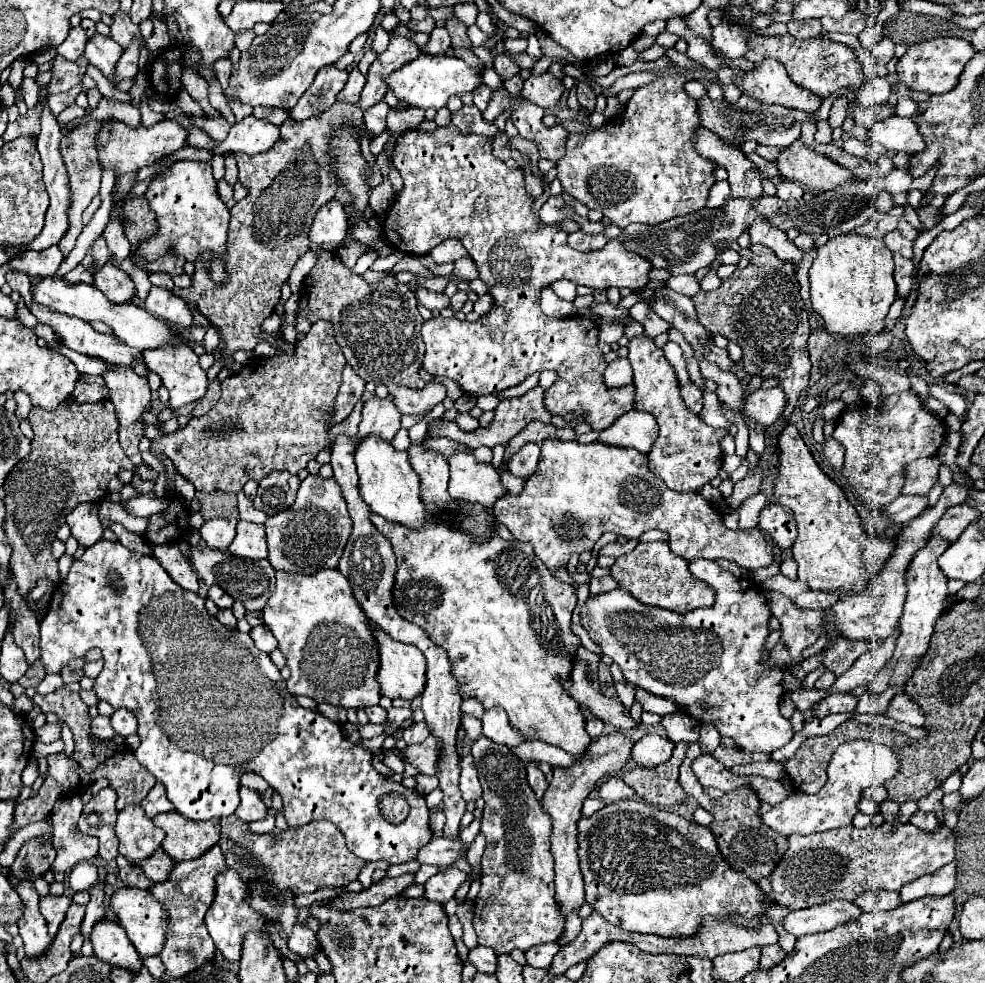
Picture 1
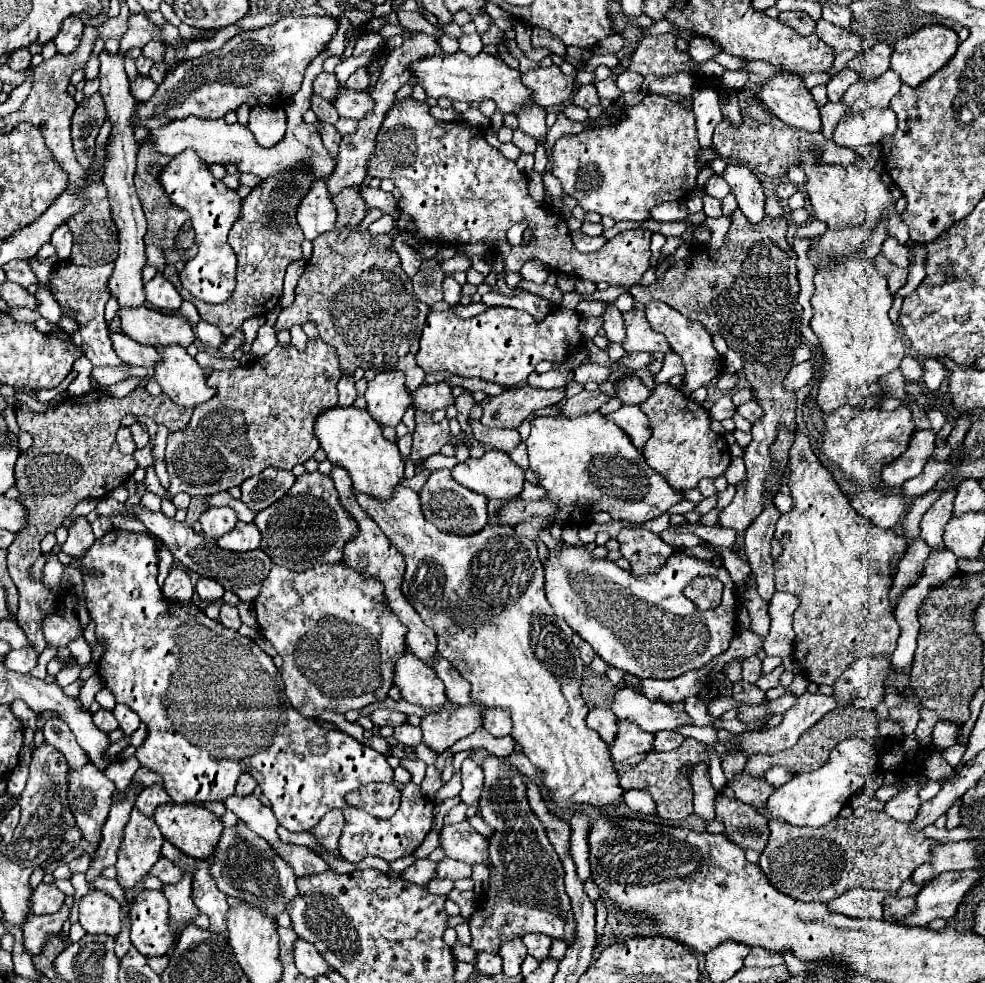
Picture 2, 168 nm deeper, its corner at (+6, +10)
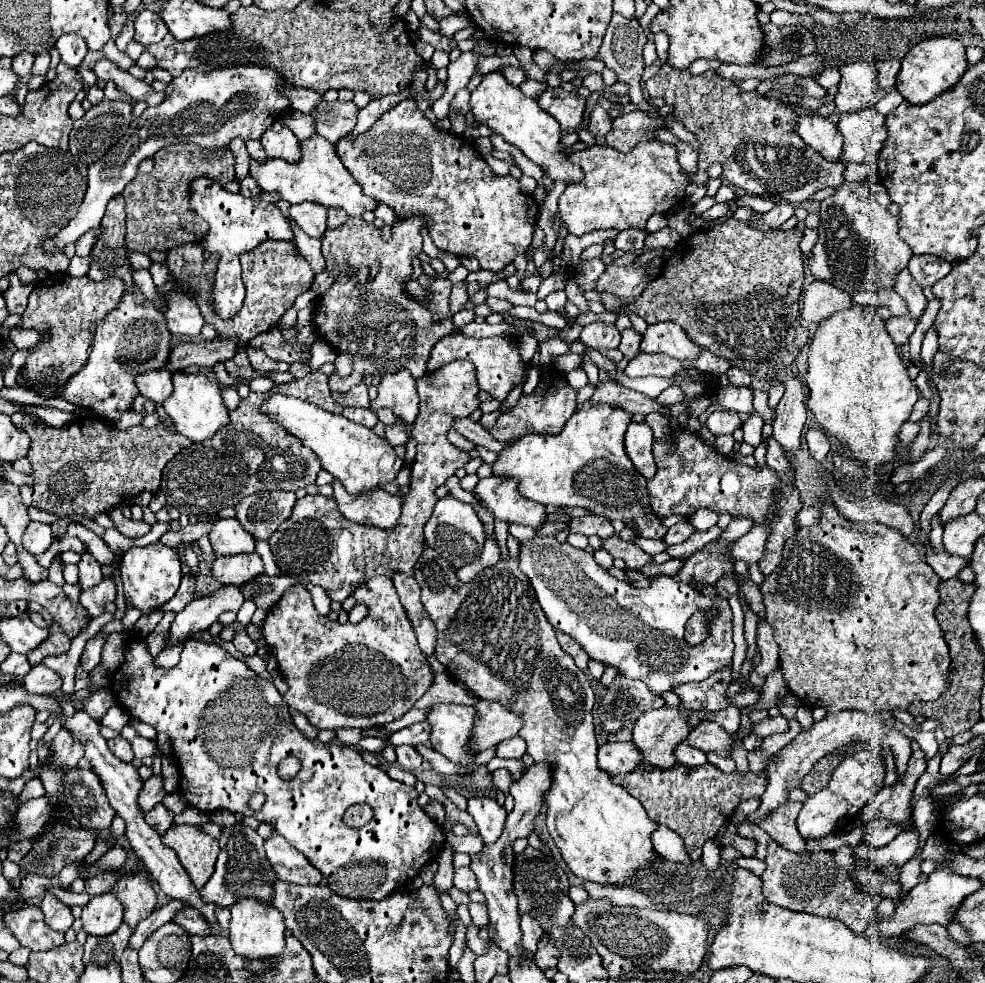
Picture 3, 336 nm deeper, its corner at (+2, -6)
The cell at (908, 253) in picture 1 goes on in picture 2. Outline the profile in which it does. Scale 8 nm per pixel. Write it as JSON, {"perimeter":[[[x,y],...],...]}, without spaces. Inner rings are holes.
{"perimeter":[[[887,236],[885,238],[881,252],[885,254],[887,260],[895,262],[897,266],[901,266],[901,268],[907,268],[909,266],[909,262],[907,262],[907,248],[903,244],[899,244],[893,236]]]}

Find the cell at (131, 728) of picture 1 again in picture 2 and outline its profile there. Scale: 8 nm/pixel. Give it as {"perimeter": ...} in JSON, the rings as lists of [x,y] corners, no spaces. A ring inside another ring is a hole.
{"perimeter":[[[117,704],[117,706],[113,708],[113,714],[115,714],[117,722],[119,722],[119,728],[121,728],[127,736],[133,734],[133,732],[139,728],[139,724],[141,724],[139,716],[137,716],[131,708],[127,708],[125,704]]]}

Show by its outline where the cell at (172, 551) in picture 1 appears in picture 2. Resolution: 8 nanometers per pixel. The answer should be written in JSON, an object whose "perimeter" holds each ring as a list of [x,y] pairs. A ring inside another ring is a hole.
{"perimeter":[[[173,562],[169,576],[163,584],[163,596],[173,602],[189,602],[193,598],[193,584],[189,578],[189,572]]]}

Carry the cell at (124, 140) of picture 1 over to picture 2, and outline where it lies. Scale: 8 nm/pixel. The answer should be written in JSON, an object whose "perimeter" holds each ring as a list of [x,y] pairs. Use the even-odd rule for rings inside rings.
{"perimeter":[[[342,16],[339,22],[339,30],[328,44],[327,51],[321,52],[307,66],[301,90],[293,96],[291,104],[287,106],[287,136],[279,144],[275,144],[271,148],[263,148],[263,146],[259,146],[255,142],[253,134],[245,126],[241,126],[239,122],[225,124],[223,118],[205,120],[205,118],[195,118],[195,116],[189,116],[185,120],[171,120],[169,124],[163,124],[161,128],[149,130],[149,134],[147,134],[147,138],[143,142],[149,142],[155,152],[161,152],[161,154],[167,154],[167,156],[177,156],[179,152],[191,148],[207,164],[215,164],[215,162],[217,164],[229,164],[229,162],[233,162],[239,168],[239,172],[251,172],[251,174],[257,174],[259,178],[267,178],[267,176],[271,176],[271,174],[275,174],[279,170],[295,168],[295,166],[301,166],[301,164],[307,164],[315,178],[331,176],[331,172],[335,170],[335,162],[331,160],[329,152],[325,150],[325,146],[321,142],[321,136],[315,132],[315,128],[311,124],[305,124],[301,120],[301,114],[305,110],[309,110],[309,96],[311,96],[311,90],[313,90],[311,84],[313,84],[315,76],[323,70],[323,62],[330,56],[340,56],[344,52],[345,33],[350,24],[350,20]]]}

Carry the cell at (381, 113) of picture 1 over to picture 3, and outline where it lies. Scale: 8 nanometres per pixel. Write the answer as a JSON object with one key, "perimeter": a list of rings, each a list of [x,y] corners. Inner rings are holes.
{"perimeter":[[[323,102],[317,104],[317,112],[313,112],[315,134],[327,138],[335,144],[339,138],[349,134],[357,124],[357,106],[353,102]]]}

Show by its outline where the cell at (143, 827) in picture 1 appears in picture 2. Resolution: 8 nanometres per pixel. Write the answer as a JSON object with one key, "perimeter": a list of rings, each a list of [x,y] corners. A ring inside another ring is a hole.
{"perimeter":[[[137,808],[129,814],[123,840],[117,850],[117,882],[123,888],[133,888],[145,878],[159,858],[163,836],[153,818],[141,814]]]}

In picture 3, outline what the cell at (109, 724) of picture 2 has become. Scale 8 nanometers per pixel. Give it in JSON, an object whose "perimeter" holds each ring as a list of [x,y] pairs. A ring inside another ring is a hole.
{"perimeter":[[[121,736],[109,740],[109,750],[113,752],[113,756],[117,756],[123,762],[131,762],[135,758],[133,750],[131,750],[131,744],[125,738],[121,738]]]}

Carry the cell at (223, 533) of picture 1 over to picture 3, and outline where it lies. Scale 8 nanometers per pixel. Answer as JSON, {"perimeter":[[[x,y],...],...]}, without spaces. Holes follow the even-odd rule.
{"perimeter":[[[237,518],[217,520],[209,532],[209,540],[217,556],[239,554],[239,552],[227,552],[227,550],[243,550],[243,554],[255,552],[255,538],[241,528]]]}

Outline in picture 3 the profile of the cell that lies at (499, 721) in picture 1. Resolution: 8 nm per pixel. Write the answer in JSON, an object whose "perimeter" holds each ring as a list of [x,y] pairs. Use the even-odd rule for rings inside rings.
{"perimeter":[[[521,736],[507,738],[507,740],[503,740],[497,746],[497,756],[499,758],[515,758],[515,760],[521,760],[523,754],[525,754],[525,740]]]}

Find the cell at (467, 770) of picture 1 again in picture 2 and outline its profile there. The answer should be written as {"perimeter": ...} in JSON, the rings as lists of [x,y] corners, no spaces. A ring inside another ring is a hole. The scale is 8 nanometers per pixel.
{"perimeter":[[[465,758],[461,766],[461,782],[463,782],[463,790],[459,794],[461,800],[469,806],[477,806],[483,790],[483,770],[471,758]]]}

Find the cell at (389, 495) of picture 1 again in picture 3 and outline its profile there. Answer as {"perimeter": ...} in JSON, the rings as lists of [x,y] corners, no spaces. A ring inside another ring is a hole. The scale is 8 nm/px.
{"perimeter":[[[273,394],[263,402],[261,414],[271,416],[277,424],[289,430],[289,434],[301,440],[303,446],[311,448],[319,456],[323,470],[333,474],[333,478],[337,478],[349,494],[361,494],[363,490],[371,490],[395,480],[403,466],[403,460],[395,454],[393,446],[385,438],[379,438],[369,428],[345,420],[341,414],[331,414],[305,400]]]}

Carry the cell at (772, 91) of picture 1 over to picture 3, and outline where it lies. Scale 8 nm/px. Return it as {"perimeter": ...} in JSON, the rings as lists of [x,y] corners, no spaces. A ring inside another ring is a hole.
{"perimeter":[[[819,114],[801,116],[795,130],[825,160],[839,162],[841,148],[843,148],[843,136],[831,118],[823,118]]]}

